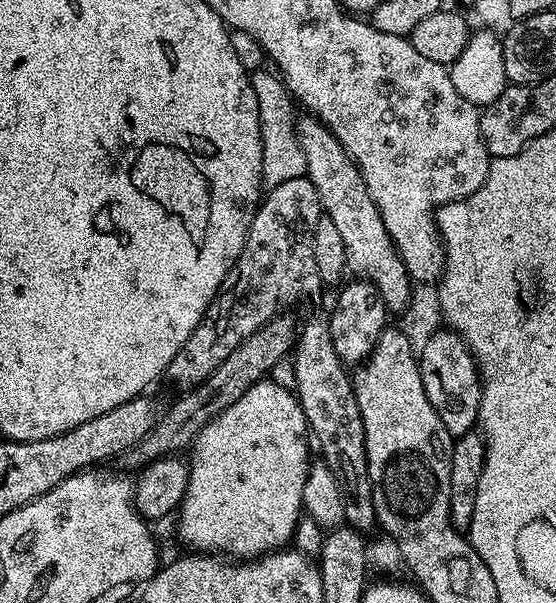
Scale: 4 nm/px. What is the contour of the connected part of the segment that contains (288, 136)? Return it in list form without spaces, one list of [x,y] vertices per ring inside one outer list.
[[[262,67],[250,72],[249,82],[259,103],[262,184],[270,189],[290,179],[306,176],[306,156],[297,141],[297,121],[295,116],[293,117],[295,102],[285,80],[272,68]]]

